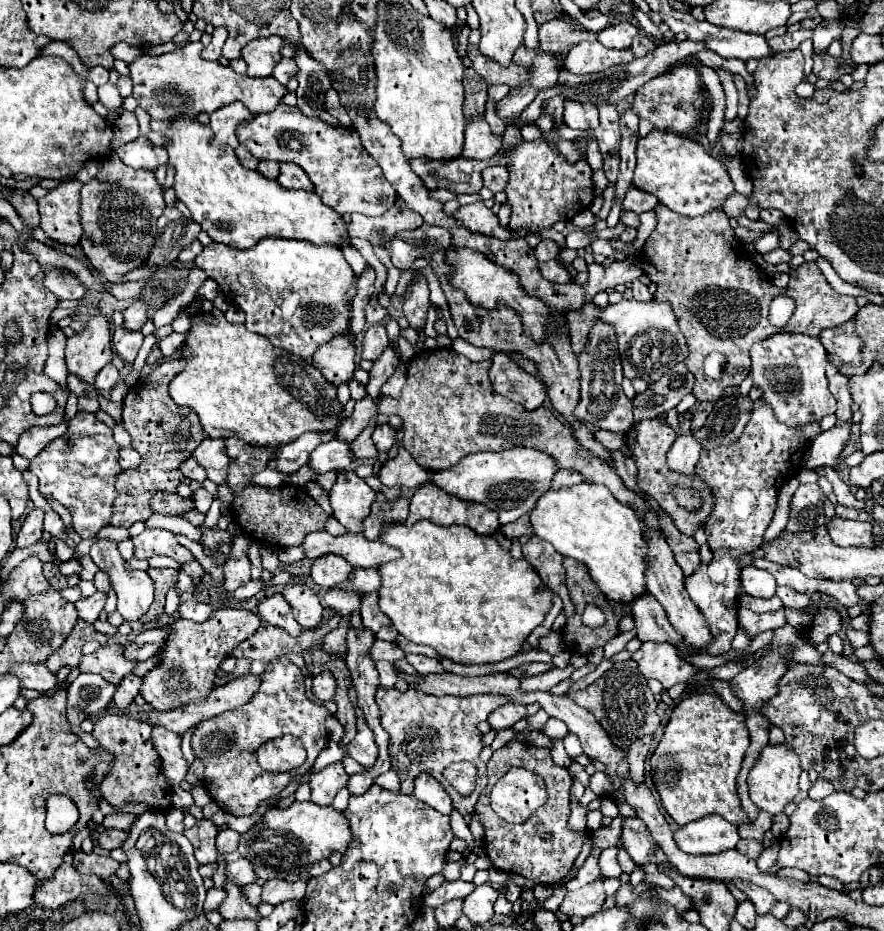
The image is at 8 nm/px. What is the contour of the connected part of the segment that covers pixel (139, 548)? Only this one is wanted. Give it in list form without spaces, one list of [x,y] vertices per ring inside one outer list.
[[[146,528],[142,534],[134,536],[134,558],[150,558],[154,554],[164,554],[184,564],[194,559],[188,548],[184,548],[176,536],[168,530]]]

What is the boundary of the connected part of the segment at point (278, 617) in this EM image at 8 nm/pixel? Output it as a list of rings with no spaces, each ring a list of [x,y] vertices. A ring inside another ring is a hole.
[[[274,594],[266,600],[262,600],[258,610],[260,610],[260,616],[264,618],[264,622],[284,628],[284,632],[288,632],[290,636],[302,636],[304,628],[300,628],[300,624],[294,620],[292,610],[290,610],[288,602],[282,598],[282,594]]]

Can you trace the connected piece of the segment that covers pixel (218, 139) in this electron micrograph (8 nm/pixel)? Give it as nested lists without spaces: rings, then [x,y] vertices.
[[[232,102],[232,104],[226,104],[224,108],[218,108],[216,112],[210,114],[210,128],[214,132],[214,142],[236,148],[238,138],[234,134],[234,128],[236,124],[250,120],[250,118],[252,114],[240,102]]]

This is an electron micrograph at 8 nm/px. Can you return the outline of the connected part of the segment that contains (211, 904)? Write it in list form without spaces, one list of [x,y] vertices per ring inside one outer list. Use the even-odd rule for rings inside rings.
[[[212,888],[208,890],[208,896],[206,896],[206,902],[204,902],[204,910],[210,912],[210,910],[218,910],[220,906],[220,900],[224,898],[224,890],[218,890],[218,888]]]

